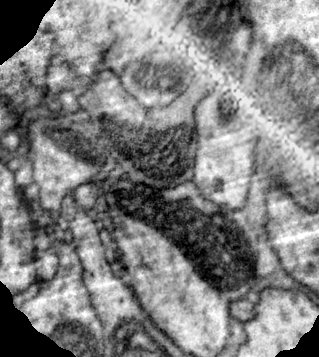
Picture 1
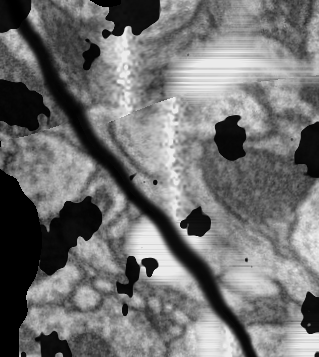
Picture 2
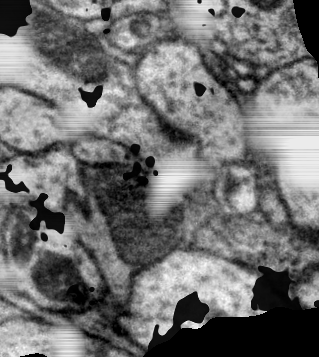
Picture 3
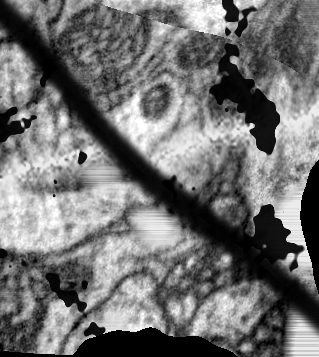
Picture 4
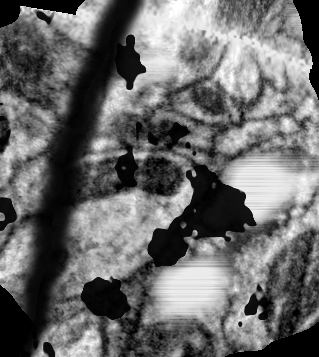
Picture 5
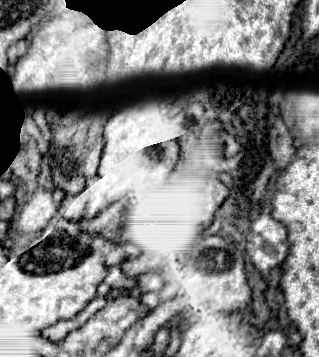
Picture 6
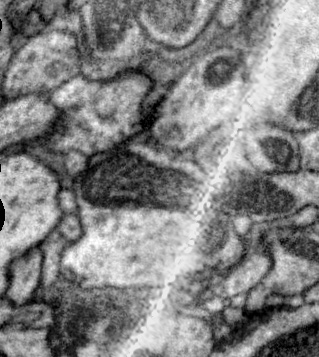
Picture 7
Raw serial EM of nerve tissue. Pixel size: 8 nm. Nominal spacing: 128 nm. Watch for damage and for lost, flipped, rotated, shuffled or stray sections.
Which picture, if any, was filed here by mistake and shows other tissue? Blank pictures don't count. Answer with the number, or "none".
none

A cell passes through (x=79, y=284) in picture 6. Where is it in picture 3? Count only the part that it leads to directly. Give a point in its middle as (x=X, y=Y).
(x=174, y=79)

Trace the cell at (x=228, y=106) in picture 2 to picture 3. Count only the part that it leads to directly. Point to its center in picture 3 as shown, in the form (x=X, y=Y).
(x=55, y=176)

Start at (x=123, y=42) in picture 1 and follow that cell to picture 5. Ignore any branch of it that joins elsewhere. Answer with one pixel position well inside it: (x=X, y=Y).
(x=238, y=73)

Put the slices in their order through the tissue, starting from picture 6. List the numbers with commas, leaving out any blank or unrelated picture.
6, 4, 1, 7, 5, 2, 3

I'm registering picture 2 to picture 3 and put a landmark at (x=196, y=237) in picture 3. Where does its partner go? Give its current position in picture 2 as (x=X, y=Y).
(x=273, y=237)

